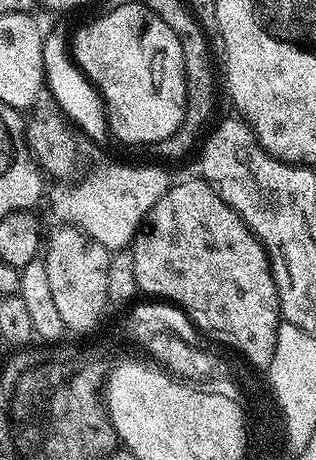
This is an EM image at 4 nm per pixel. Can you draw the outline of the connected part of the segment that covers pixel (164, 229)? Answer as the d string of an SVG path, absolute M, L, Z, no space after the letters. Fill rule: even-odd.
M204 178L170 183L159 202L145 215L131 251L135 258L135 282L146 297L176 305L186 313L202 333L218 332L233 340L235 348L244 348L257 364L266 364L273 355L274 327L283 320L275 278L269 269L269 255L243 218Z

